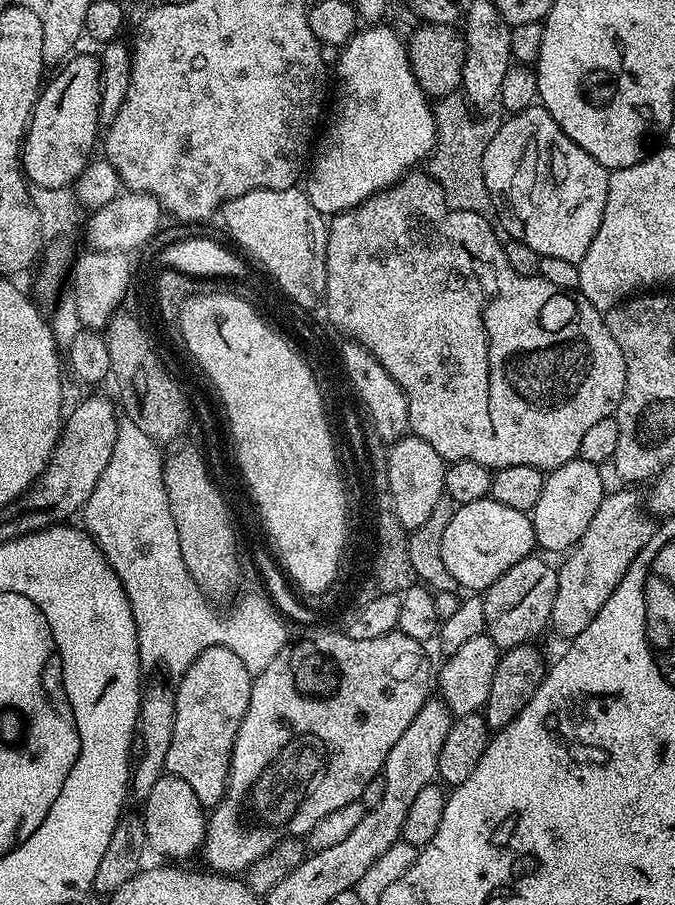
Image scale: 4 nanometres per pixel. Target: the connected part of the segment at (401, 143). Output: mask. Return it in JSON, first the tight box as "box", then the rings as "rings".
{"box":[306,22,436,218],"rings":[[[376,22],[371,26],[361,27],[340,53],[340,101],[336,104],[336,117],[325,130],[324,137],[321,140],[319,137],[306,172],[306,191],[310,202],[314,210],[318,210],[326,218],[331,218],[338,212],[347,212],[349,208],[357,208],[361,202],[395,183],[409,170],[423,165],[420,163],[423,160],[425,163],[436,147],[433,105],[409,66],[405,37],[400,37],[386,25],[384,22]]]}

